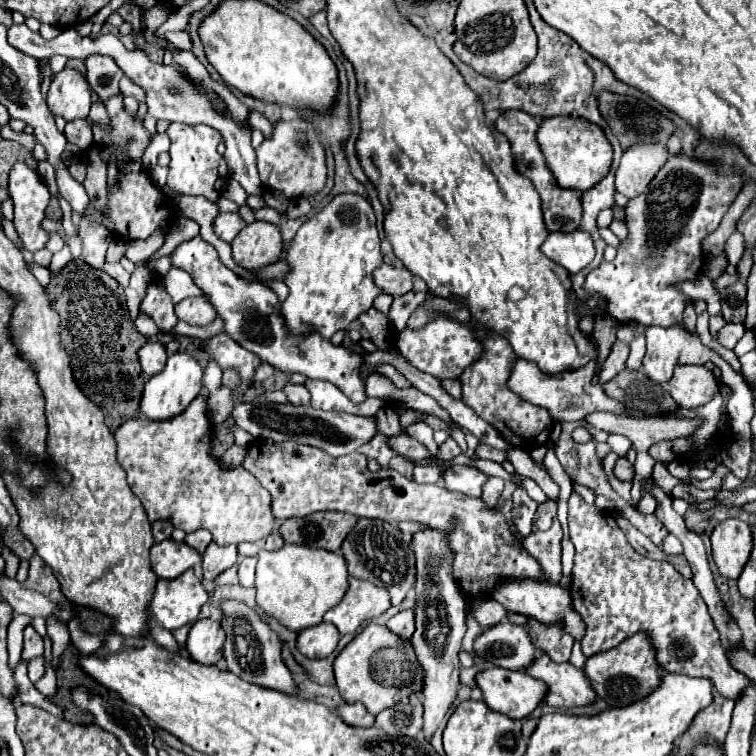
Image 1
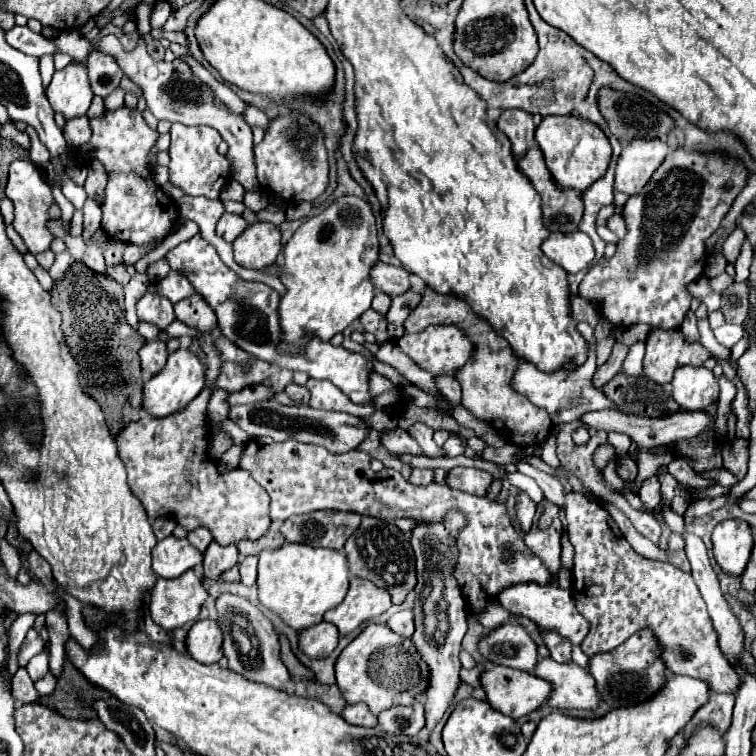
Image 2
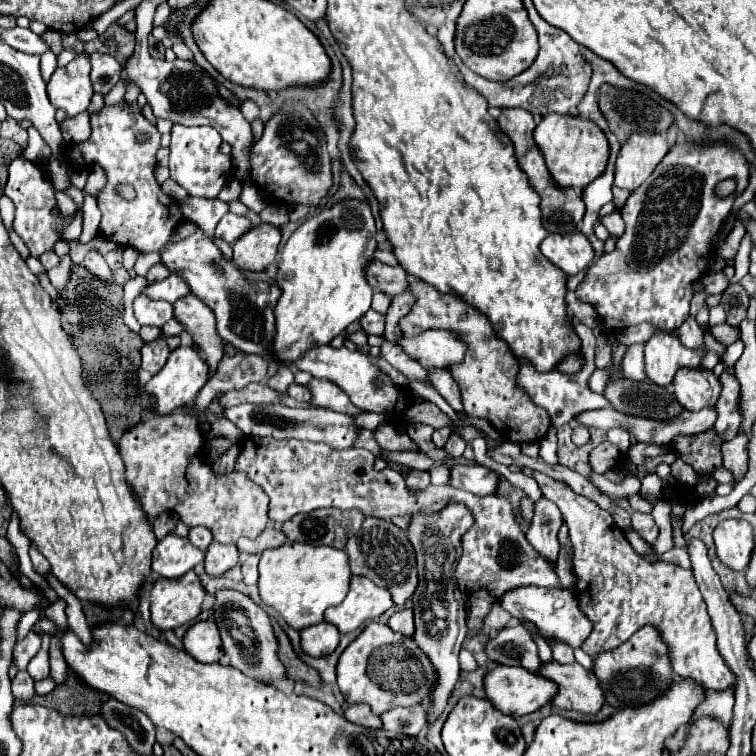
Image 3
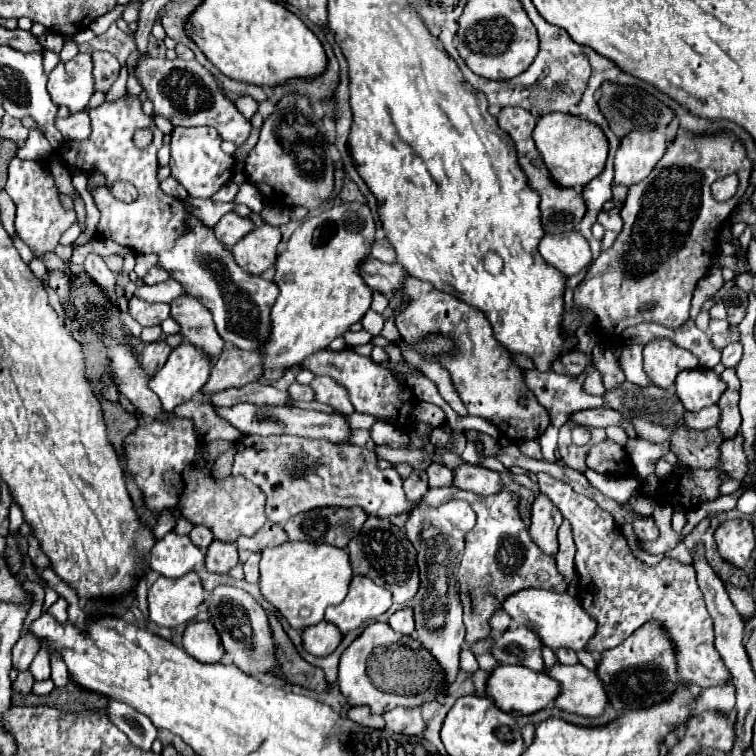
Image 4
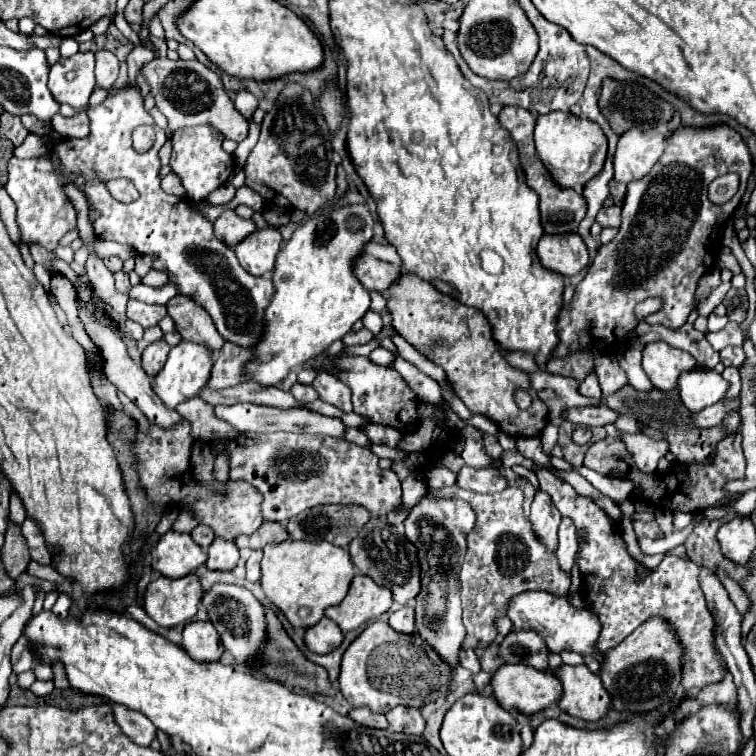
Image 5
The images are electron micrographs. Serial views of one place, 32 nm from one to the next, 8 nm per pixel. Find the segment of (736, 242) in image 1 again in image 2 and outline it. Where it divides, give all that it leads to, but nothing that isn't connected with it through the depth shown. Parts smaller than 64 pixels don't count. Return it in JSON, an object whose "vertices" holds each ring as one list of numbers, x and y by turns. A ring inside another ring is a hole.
{"vertices":[[737,224,736,229,725,240,721,250,721,253,730,264,735,264,745,240,745,233,738,227,739,224]]}

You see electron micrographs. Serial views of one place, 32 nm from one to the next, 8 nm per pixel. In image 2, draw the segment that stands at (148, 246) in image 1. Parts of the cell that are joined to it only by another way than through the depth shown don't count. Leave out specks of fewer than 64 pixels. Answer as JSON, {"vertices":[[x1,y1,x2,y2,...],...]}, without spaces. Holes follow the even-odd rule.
{"vertices":[[128,244,126,250,124,250,124,264,126,264,126,266,134,266,144,254,148,254,148,250,144,250,144,246]]}

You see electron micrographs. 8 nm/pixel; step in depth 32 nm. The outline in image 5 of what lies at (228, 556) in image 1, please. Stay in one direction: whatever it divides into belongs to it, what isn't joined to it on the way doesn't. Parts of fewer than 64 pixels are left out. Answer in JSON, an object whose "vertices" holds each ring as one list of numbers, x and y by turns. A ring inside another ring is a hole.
{"vertices":[[216,538,208,550,206,566,210,570,234,570,240,560,240,552,232,540]]}

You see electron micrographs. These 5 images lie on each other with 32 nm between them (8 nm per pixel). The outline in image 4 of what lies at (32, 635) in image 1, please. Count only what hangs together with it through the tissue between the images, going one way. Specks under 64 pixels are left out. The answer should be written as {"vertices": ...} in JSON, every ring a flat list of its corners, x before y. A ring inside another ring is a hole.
{"vertices":[[26,634,24,638,20,638,16,642,16,646,12,648,12,664,14,668,20,672,20,670,28,670,36,652,40,648,40,642,32,636,32,634]]}

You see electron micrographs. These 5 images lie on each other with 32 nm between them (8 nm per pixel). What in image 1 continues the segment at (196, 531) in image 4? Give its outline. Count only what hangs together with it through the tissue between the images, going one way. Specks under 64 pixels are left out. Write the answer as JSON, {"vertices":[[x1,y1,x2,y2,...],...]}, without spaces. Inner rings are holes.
{"vertices":[[196,530,196,532,190,532,188,536,186,536,186,542,194,548,194,550,198,550,200,554,206,550,206,546,212,542,212,534,208,532,208,530]]}

